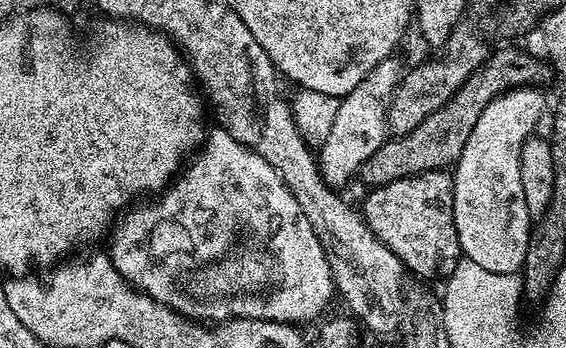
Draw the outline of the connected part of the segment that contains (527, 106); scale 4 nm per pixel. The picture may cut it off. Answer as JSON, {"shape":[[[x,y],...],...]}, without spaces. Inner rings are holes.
{"shape":[[[535,86],[512,88],[510,92],[503,92],[497,98],[493,98],[493,102],[489,102],[489,106],[485,106],[481,118],[477,118],[477,126],[473,126],[473,134],[469,134],[469,142],[465,142],[465,150],[461,150],[461,158],[453,165],[453,179],[455,181],[453,222],[457,226],[459,251],[466,259],[477,262],[477,266],[482,266],[485,270],[493,270],[493,274],[518,273],[522,269],[529,246],[529,238],[533,231],[533,217],[525,206],[525,189],[521,187],[521,146],[525,146],[527,139],[536,131],[535,123],[543,116],[543,96],[539,91],[540,89]]]}

